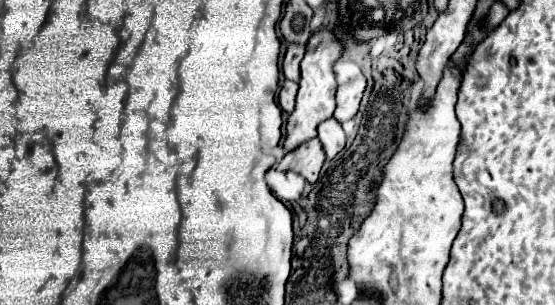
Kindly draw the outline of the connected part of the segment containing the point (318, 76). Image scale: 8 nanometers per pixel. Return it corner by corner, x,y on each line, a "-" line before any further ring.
320,30
308,40
306,56
302,60
302,76
300,76
300,90
296,96
296,108
288,116
288,124
286,124
286,138
282,144
284,152
292,152
296,146
308,142
312,136
316,136
318,124
332,118
332,112
336,108
334,94
338,86
332,72
332,64
340,58
340,52
342,52
340,42
328,30

